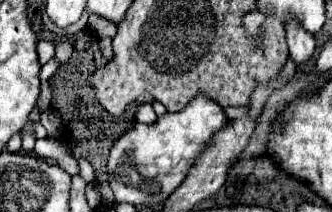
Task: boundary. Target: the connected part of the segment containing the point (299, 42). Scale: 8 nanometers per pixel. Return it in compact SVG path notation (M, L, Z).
M297 21L285 23L287 29L287 45L289 45L289 57L295 65L305 65L315 53L315 37L307 33Z

